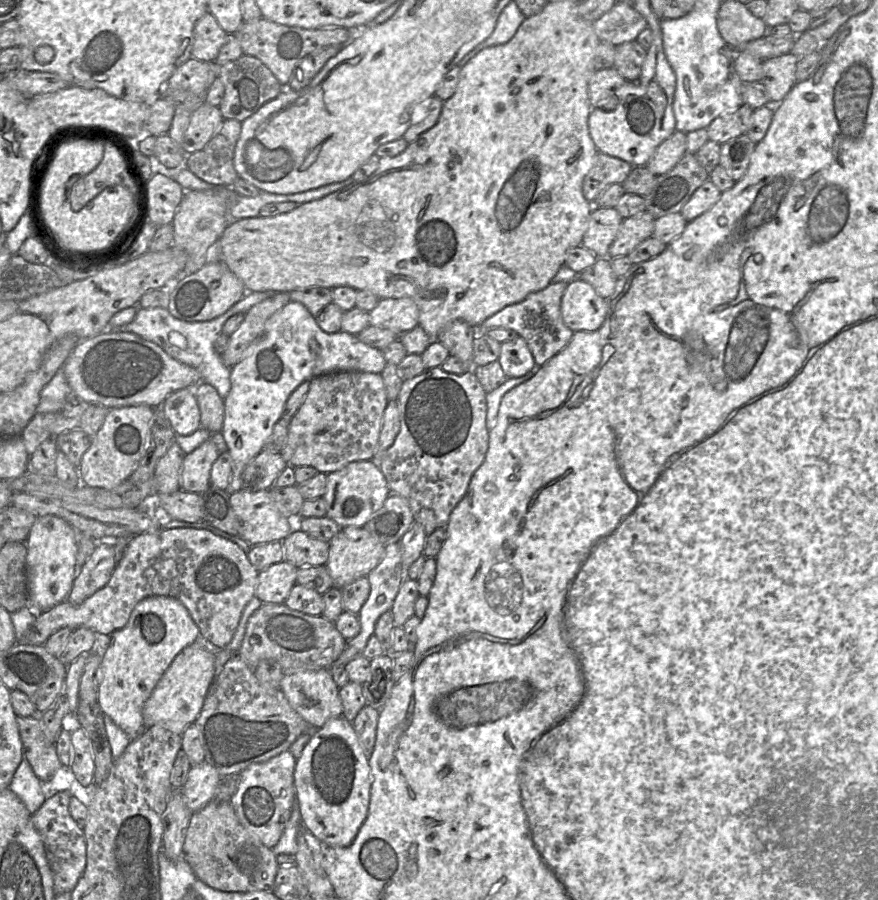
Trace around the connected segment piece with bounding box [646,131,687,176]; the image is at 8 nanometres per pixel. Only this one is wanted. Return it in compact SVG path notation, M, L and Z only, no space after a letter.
M675 131L664 140L655 150L646 167L656 176L669 172L687 149L687 133Z

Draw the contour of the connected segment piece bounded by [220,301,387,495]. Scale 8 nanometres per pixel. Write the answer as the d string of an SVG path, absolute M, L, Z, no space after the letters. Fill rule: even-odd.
M290 301L276 311L265 322L261 337L249 347L241 360L231 369L231 386L227 397L224 399L224 422L220 432L232 459L231 478L225 491L231 495L242 490L241 475L244 468L264 449L275 424L284 414L289 396L301 383L324 374L343 371L381 375L386 364L382 350L363 343L357 336L343 331L324 332L318 326L316 318L300 302Z

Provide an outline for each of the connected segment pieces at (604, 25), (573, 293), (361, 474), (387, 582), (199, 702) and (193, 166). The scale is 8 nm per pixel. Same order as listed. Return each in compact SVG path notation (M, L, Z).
M618 1L610 11L593 22L593 27L602 43L618 46L636 40L639 33L647 28L647 22L632 6Z
M581 278L567 284L561 299L561 315L565 325L573 332L595 331L605 321L607 300Z
M352 462L336 472L327 474L326 492L322 497L327 509L325 516L337 523L340 528L363 527L383 506L389 494L388 484L377 462Z
M393 543L385 546L383 558L379 564L367 575L370 584L370 594L363 604L360 612L357 614L360 621L360 631L356 637L348 640L346 647L335 662L328 668L345 667L348 662L357 656L360 656L365 649L369 638L374 635L375 625L379 617L386 611L390 611L397 593L404 582L404 565L402 558L402 548L399 543Z
M200 636L176 656L143 706L142 715L146 729L160 725L182 736L185 729L195 723L215 679L215 649L223 648L212 646Z
M224 119L218 131L199 151L185 156L185 167L214 186L230 186L239 177L234 165L234 150L242 123Z

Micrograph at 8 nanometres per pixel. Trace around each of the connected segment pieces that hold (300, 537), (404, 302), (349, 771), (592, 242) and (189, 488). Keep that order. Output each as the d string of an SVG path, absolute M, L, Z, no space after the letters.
M296 527L283 540L284 560L297 568L325 565L329 557L329 542L309 536Z
M411 298L380 299L369 315L370 326L387 328L398 336L419 326L419 310Z
M343 716L330 718L311 735L309 742L296 760L294 788L302 826L320 840L324 846L347 847L351 845L367 817L371 783L368 757L360 746L352 723Z
M594 207L582 246L599 257L606 257L622 224L623 217L614 207Z
M211 438L186 454L180 473L180 489L191 493L207 490L210 486L212 465L218 456L219 452Z

